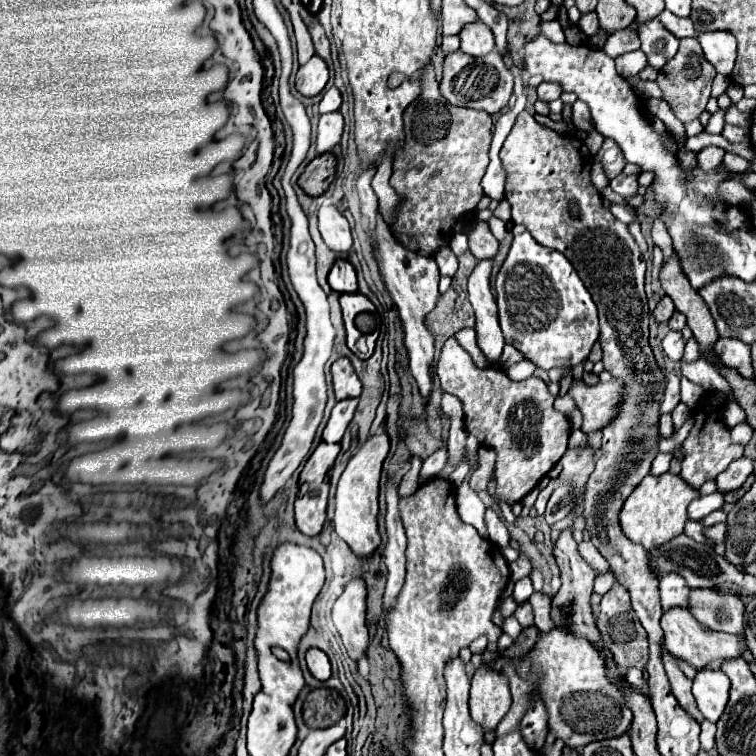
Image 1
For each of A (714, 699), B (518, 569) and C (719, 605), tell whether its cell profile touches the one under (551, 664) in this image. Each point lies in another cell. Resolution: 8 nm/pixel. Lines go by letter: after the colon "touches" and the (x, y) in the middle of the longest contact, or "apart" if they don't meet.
A: apart
B: apart
C: apart

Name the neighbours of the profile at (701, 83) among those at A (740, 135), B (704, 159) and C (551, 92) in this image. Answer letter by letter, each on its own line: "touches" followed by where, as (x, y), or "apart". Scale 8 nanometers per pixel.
A: apart
B: apart
C: apart

